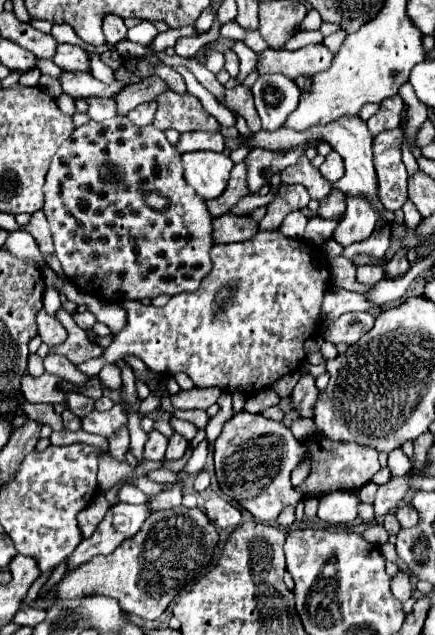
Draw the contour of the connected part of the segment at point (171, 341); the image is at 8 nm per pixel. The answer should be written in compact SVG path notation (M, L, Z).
M275 230L275 232L257 232L257 236L245 242L215 244L211 260L213 270L209 272L209 276L205 276L201 286L195 292L183 292L173 296L163 308L145 306L137 300L123 302L127 310L125 330L121 330L113 338L113 344L105 348L105 354L101 358L85 360L77 366L77 370L91 378L97 376L105 364L117 362L125 354L133 354L139 356L147 364L147 368L157 374L169 376L185 372L199 388L217 386L231 394L259 392L275 384L285 374L299 370L301 362L305 360L303 350L305 340L319 336L317 328L323 322L321 304L325 292L331 288L329 264L327 258L323 256L323 250L311 246L305 240L287 238L279 230Z

